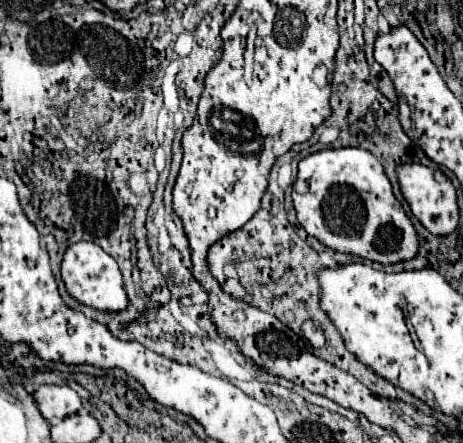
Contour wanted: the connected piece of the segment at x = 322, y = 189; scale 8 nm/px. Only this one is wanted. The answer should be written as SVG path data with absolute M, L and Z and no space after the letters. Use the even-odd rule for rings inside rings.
M327 148L301 158L299 174L293 184L293 204L297 220L307 230L307 234L315 236L321 244L337 252L355 254L363 260L373 260L379 264L395 264L401 260L411 260L419 250L417 232L397 198L393 196L391 182L385 176L383 166L371 152L363 148Z

